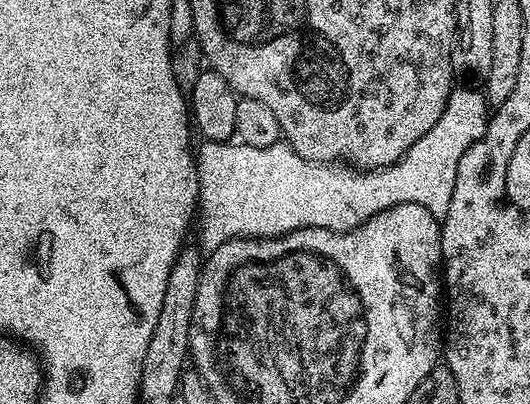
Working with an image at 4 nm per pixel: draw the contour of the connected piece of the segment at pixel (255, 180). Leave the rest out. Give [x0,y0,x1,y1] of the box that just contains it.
[195,85,490,253]

